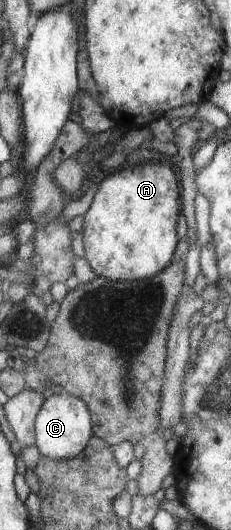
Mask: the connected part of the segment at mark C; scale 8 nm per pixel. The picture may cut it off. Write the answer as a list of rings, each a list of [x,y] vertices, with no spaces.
[[[67,392],[48,393],[34,420],[35,445],[45,458],[64,460],[83,452],[92,434],[89,409],[77,398]]]

